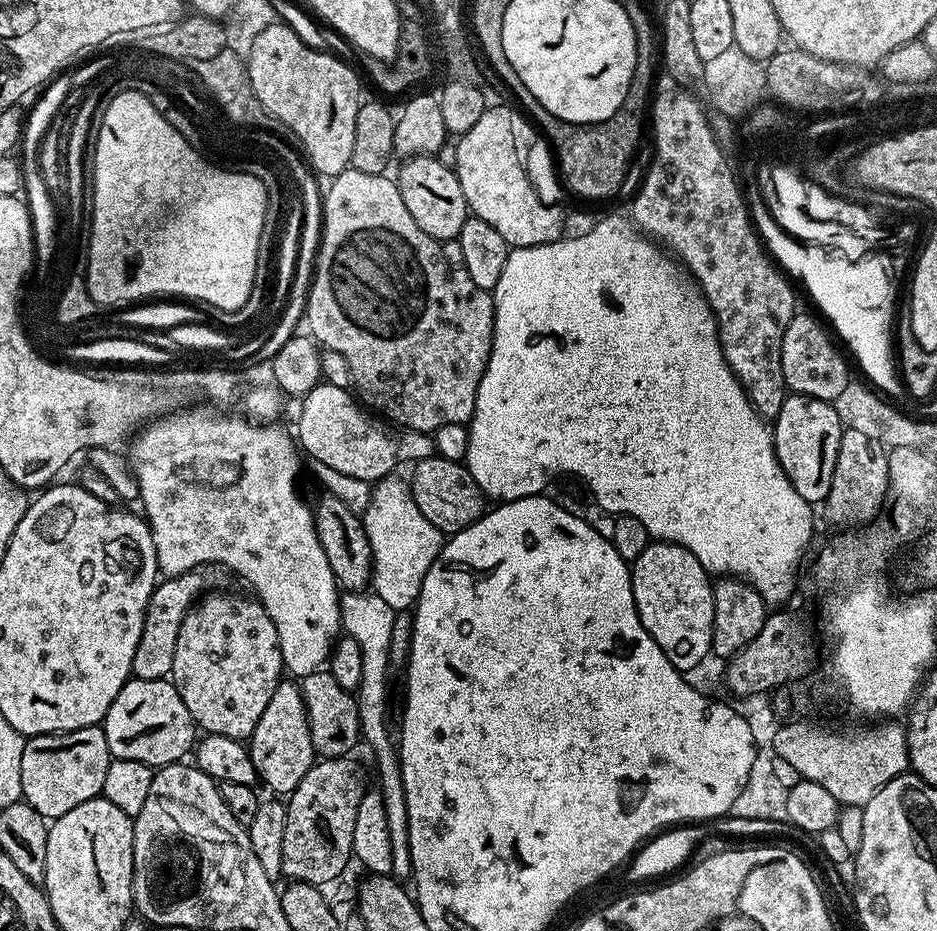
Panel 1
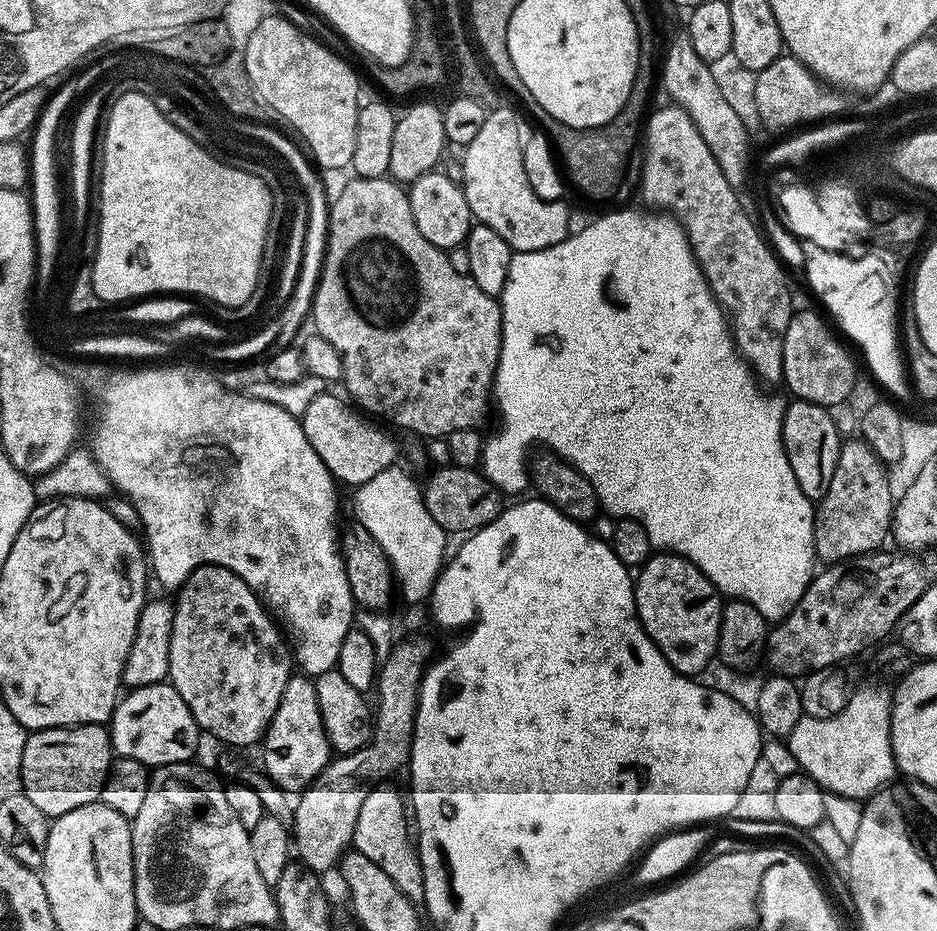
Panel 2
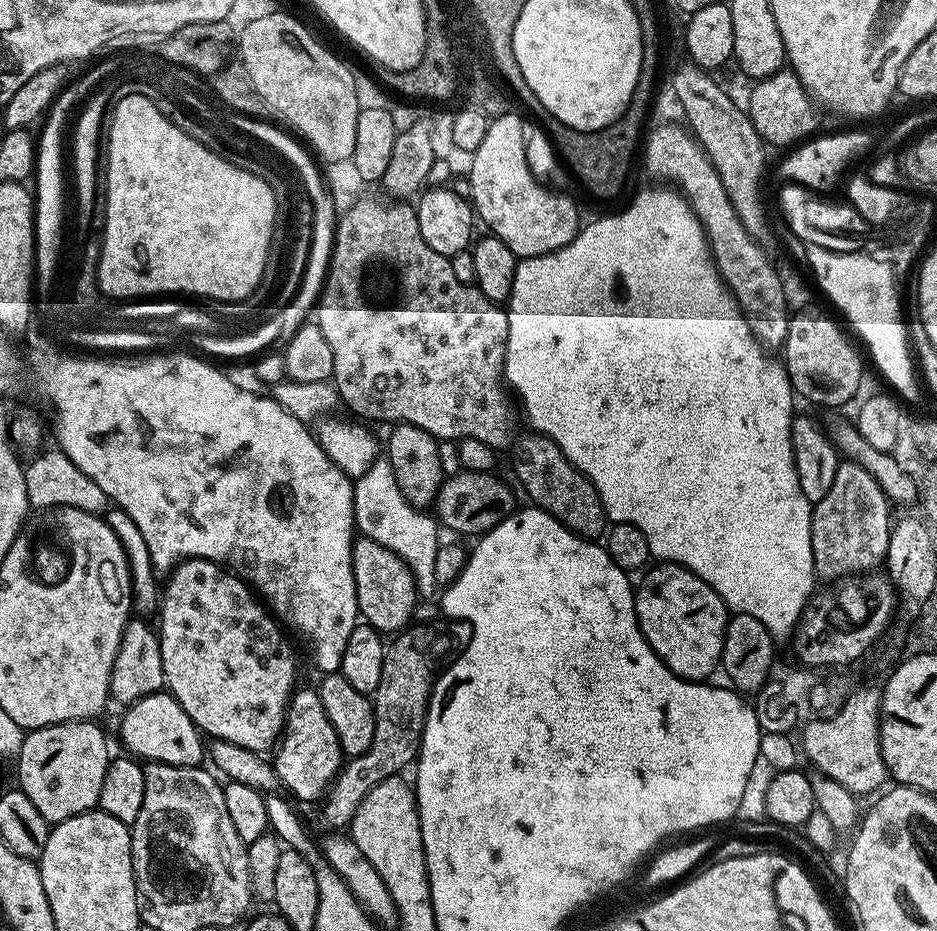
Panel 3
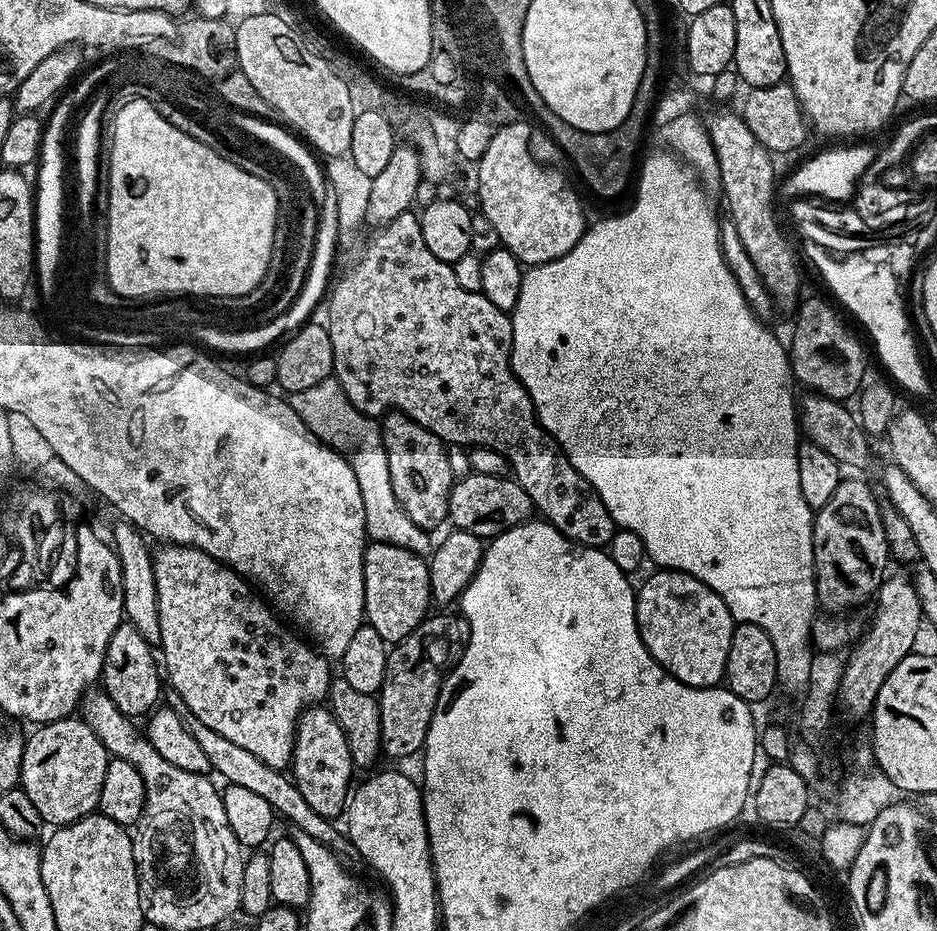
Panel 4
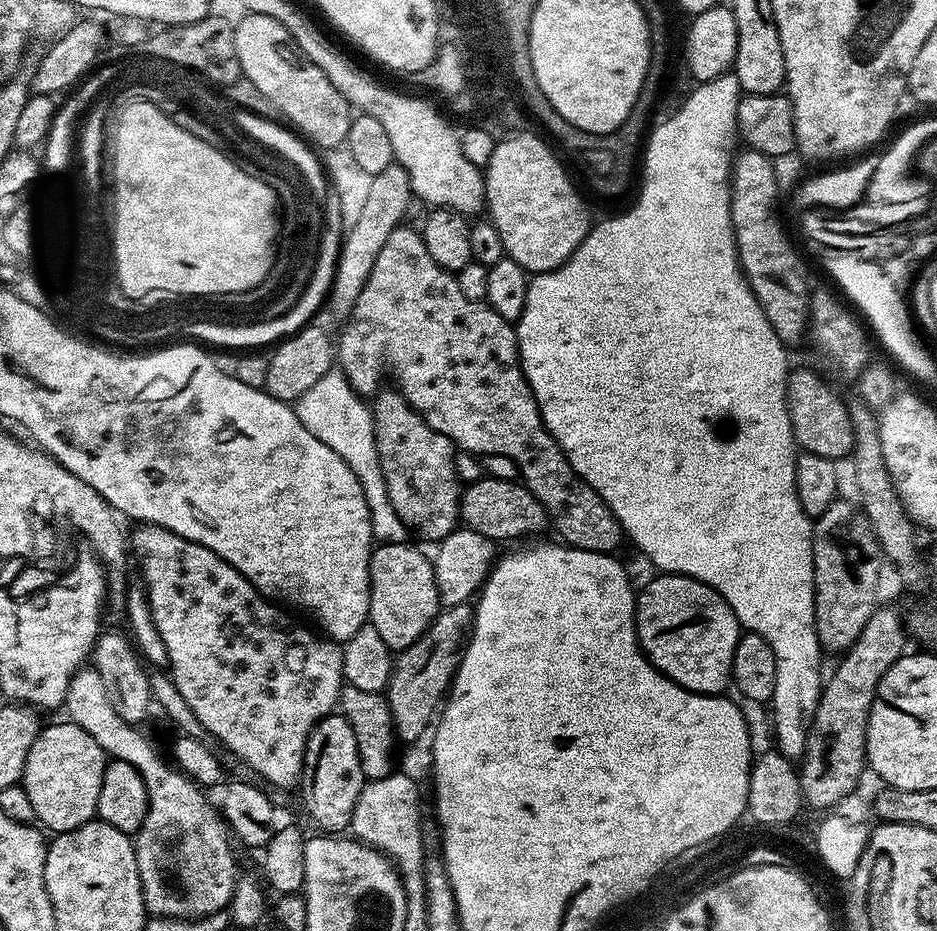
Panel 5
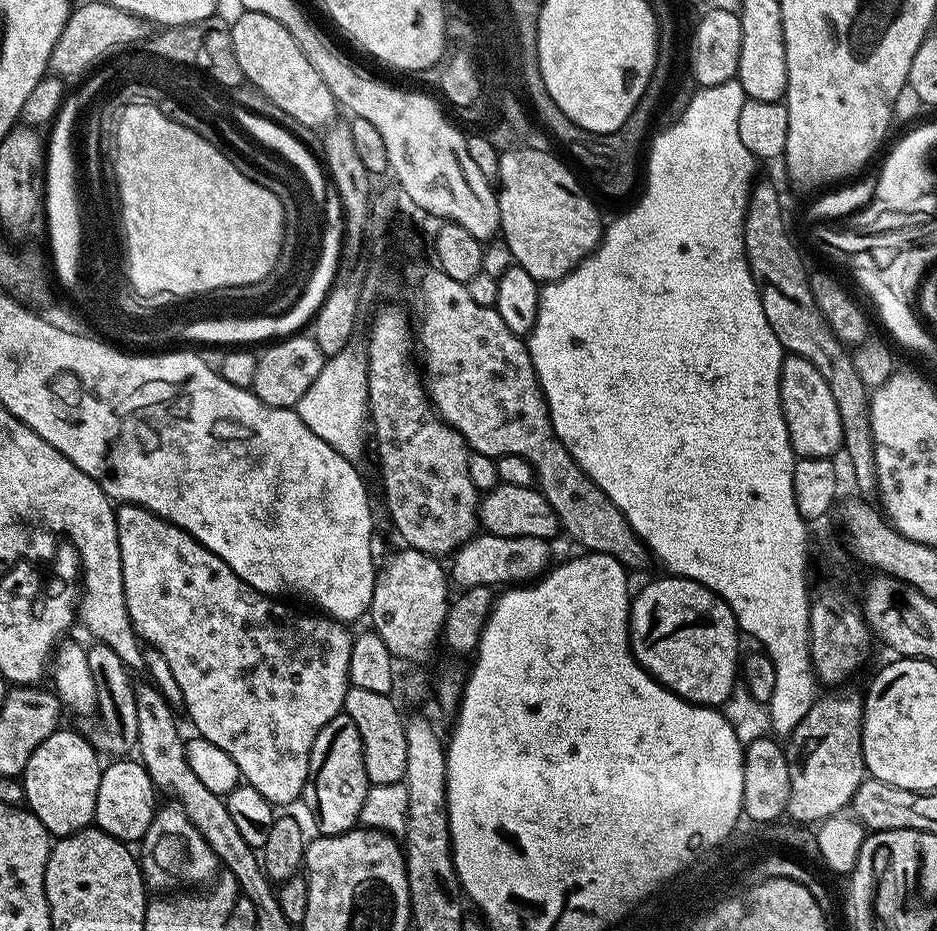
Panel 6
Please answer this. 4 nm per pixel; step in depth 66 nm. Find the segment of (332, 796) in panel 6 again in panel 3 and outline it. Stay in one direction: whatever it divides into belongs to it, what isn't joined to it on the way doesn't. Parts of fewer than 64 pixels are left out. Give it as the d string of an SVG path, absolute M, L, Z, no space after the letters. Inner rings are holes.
M300 686L293 691L288 702L288 714L284 718L284 730L275 752L274 767L285 789L288 787L300 800L319 801L327 793L346 757L340 749L338 734L334 734L334 726L330 726L330 718L326 718L322 698L315 687Z

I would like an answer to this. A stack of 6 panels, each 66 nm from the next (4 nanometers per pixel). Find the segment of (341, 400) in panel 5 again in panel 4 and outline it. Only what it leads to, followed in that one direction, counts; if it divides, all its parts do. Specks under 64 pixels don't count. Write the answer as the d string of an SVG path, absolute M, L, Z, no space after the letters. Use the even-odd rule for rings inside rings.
M335 378L318 382L318 386L310 386L310 390L291 393L290 403L308 431L329 448L343 454L354 470L358 478L358 491L362 494L362 510L366 510L367 539L378 544L402 546L411 552L427 553L430 548L429 533L410 522L410 514L406 514L398 498L394 498L381 425L354 407Z

